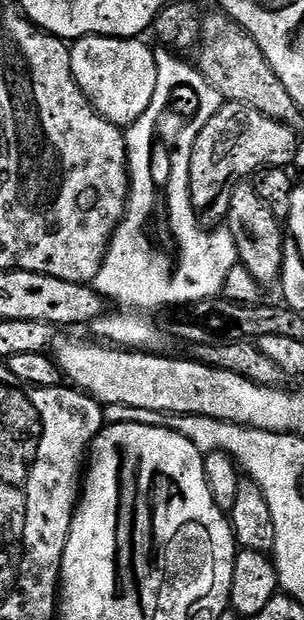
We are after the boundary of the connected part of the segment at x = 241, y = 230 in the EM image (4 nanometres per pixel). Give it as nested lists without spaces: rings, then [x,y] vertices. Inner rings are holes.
[[[241,183],[234,187],[230,195],[230,207],[226,214],[226,228],[234,235],[236,250],[240,256],[239,264],[244,265],[250,275],[261,287],[275,286],[280,279],[282,259],[284,258],[285,230],[281,218],[262,199],[258,199],[258,191],[251,183]]]

